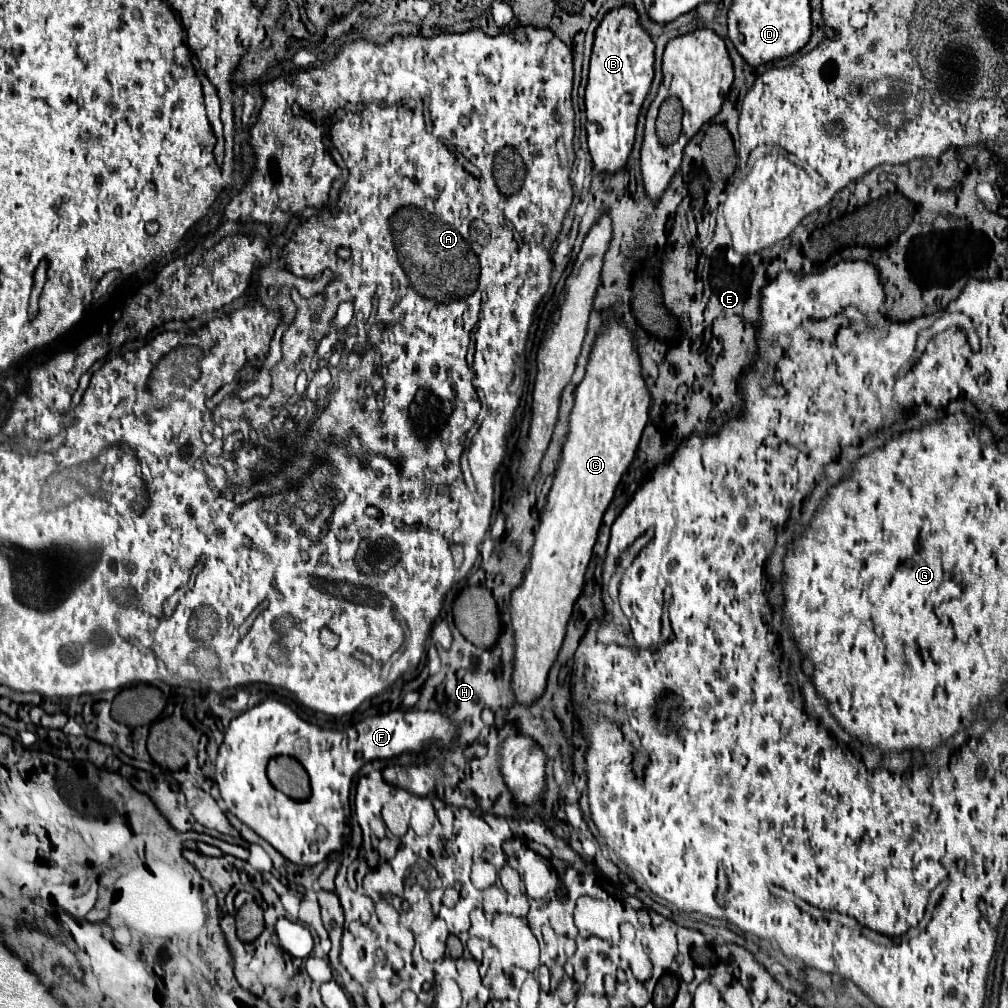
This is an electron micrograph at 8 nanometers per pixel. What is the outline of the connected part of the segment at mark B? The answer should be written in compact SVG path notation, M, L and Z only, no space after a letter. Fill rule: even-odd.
M633 6L613 8L595 30L591 54L591 72L585 92L587 106L587 142L593 166L599 172L615 174L627 164L633 148L635 124L641 104L653 82L653 40L643 30Z

